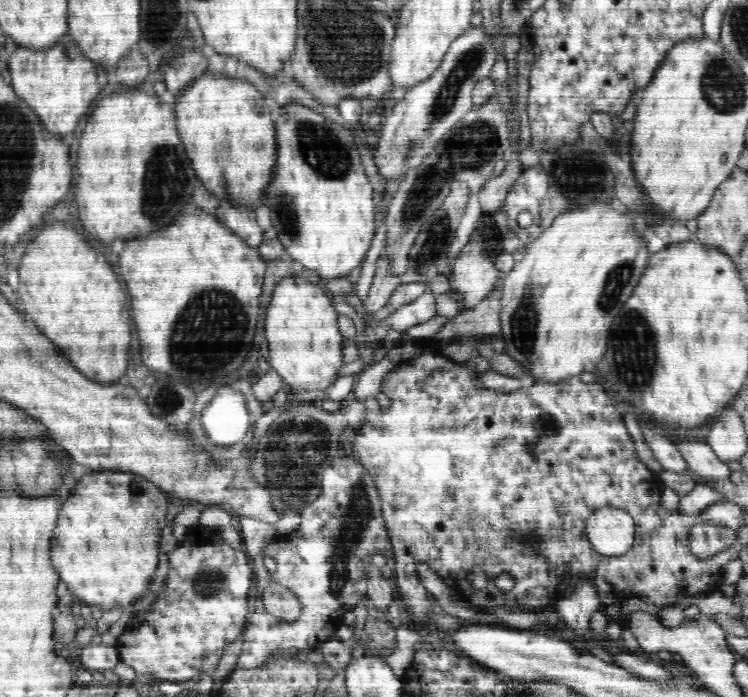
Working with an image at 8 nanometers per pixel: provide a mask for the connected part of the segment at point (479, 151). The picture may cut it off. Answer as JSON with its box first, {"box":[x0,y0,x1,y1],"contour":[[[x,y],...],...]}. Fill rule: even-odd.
{"box":[383,92,510,277],"contour":[[[494,92],[484,104],[472,107],[472,110],[459,120],[459,124],[450,130],[449,135],[437,144],[437,149],[430,152],[425,162],[410,171],[402,180],[384,220],[386,244],[383,251],[392,263],[392,275],[400,277],[408,272],[410,248],[414,246],[422,226],[428,222],[429,217],[443,206],[444,200],[449,196],[452,181],[464,181],[470,190],[468,206],[459,221],[450,246],[450,257],[455,259],[460,254],[462,248],[468,244],[476,222],[484,214],[479,204],[479,191],[494,177],[496,162],[507,159],[510,150],[508,120]]]}

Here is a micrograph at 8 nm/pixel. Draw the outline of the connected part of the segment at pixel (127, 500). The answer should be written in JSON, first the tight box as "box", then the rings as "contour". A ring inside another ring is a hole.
{"box":[52,471,168,608],"contour":[[[95,471],[84,474],[78,482],[74,500],[60,504],[58,524],[52,540],[52,564],[72,594],[80,596],[90,606],[118,608],[132,606],[146,590],[158,566],[159,542],[162,528],[166,526],[168,502],[163,492],[146,477],[131,472]]]}

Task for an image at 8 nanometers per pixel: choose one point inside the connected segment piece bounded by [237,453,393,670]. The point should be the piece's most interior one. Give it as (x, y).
(324, 562)

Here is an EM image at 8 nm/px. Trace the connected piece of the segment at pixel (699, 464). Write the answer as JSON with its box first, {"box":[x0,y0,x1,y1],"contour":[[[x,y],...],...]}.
{"box":[673,439,732,480],"contour":[[[676,439],[673,444],[687,461],[689,469],[696,474],[704,476],[708,480],[728,479],[732,475],[728,464],[723,463],[714,454],[712,447],[707,442],[694,441],[694,439]]]}

